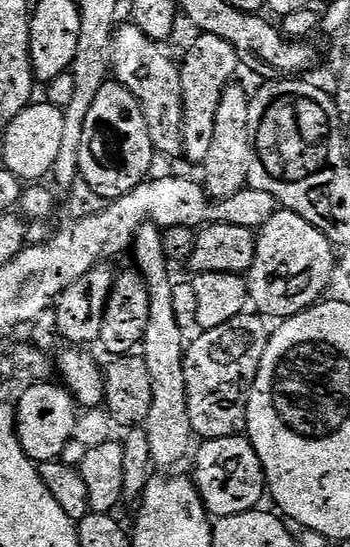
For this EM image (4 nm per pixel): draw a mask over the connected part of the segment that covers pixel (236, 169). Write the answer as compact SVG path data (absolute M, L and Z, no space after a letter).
M240 83L228 85L223 91L219 111L215 115L215 136L211 138L211 151L207 151L207 159L203 162L203 184L210 198L230 197L249 184L253 154L253 136L249 130L250 100L250 90L245 90Z

